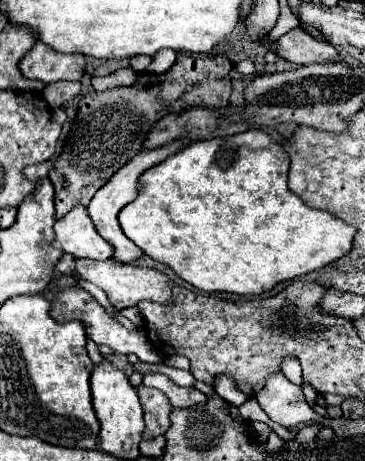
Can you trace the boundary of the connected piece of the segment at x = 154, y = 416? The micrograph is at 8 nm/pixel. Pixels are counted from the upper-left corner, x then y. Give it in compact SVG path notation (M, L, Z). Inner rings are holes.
M146 386L138 388L138 396L144 406L144 420L146 420L146 430L142 438L154 438L166 434L166 430L170 428L168 414L172 410L168 398L160 390Z

